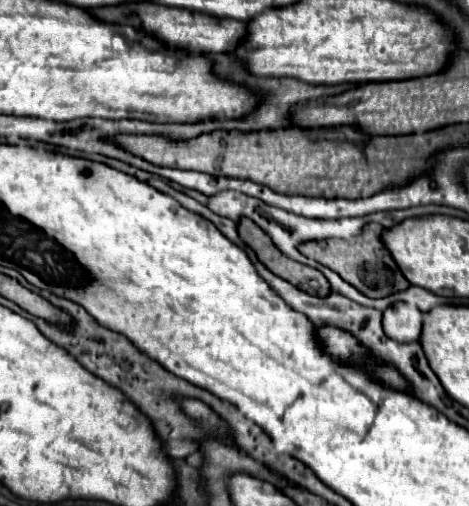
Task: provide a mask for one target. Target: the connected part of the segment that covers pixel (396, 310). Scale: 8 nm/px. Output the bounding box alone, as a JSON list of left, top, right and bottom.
[382,302,422,342]

